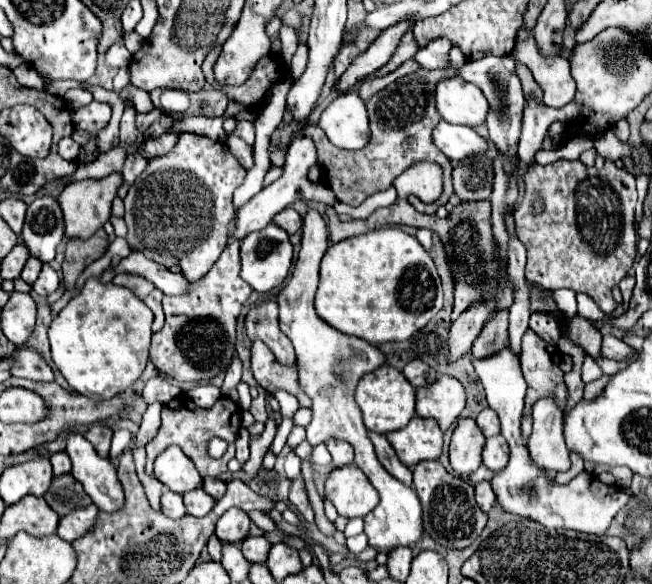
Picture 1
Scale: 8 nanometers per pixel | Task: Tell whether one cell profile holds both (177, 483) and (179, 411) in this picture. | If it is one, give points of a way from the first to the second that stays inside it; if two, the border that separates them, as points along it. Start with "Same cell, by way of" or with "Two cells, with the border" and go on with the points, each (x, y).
Two cells, with the border (153, 476), (153, 464), (156, 457), (169, 446), (178, 446), (182, 448), (184, 455), (194, 462), (198, 473), (202, 477)

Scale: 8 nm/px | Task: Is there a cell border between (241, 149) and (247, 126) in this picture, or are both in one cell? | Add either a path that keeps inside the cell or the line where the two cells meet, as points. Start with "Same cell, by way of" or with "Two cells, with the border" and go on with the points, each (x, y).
Two cells, with the border (233, 134), (237, 135), (238, 137), (241, 137), (244, 141), (246, 141), (246, 143), (253, 145)

